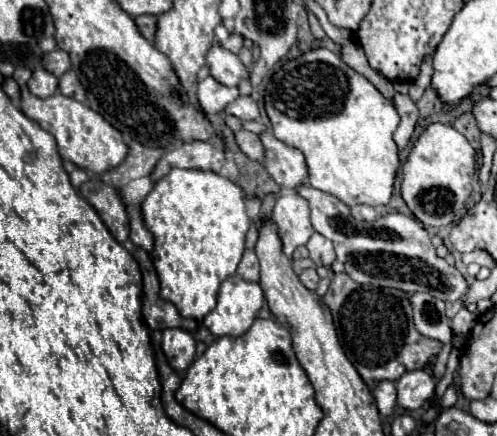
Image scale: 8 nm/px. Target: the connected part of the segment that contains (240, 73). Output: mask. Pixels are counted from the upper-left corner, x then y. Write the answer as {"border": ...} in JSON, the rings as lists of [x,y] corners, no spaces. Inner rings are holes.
{"border":[[[212,45],[206,55],[206,65],[210,69],[210,75],[220,81],[222,85],[236,87],[240,79],[248,77],[248,69],[242,65],[238,55],[230,53],[228,49],[220,45]]]}

